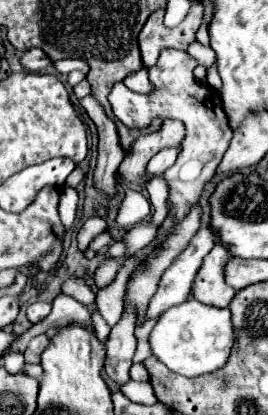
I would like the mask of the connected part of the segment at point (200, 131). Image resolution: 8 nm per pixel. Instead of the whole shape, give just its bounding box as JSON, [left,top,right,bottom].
[108,49,232,237]

